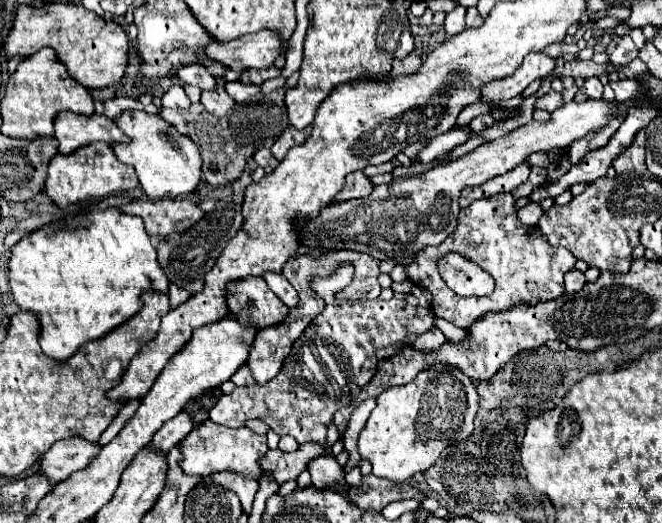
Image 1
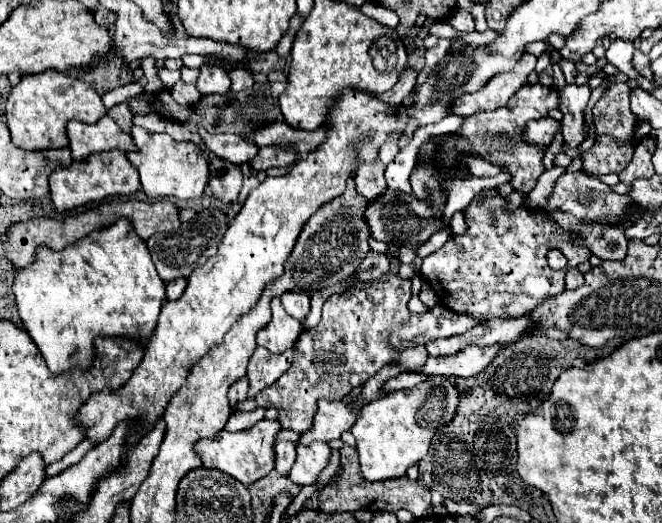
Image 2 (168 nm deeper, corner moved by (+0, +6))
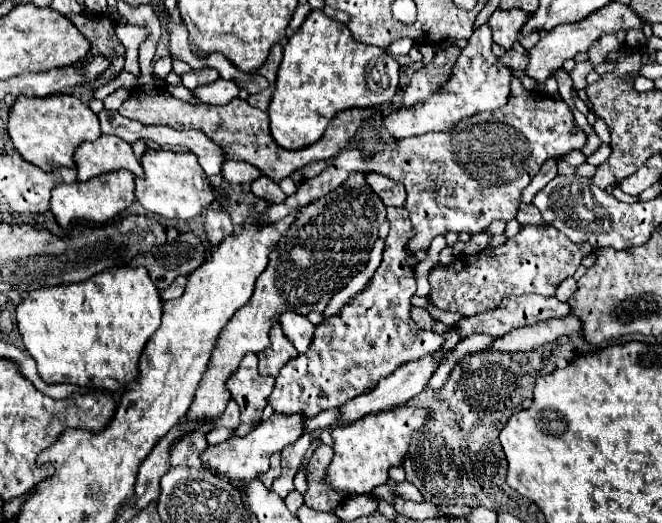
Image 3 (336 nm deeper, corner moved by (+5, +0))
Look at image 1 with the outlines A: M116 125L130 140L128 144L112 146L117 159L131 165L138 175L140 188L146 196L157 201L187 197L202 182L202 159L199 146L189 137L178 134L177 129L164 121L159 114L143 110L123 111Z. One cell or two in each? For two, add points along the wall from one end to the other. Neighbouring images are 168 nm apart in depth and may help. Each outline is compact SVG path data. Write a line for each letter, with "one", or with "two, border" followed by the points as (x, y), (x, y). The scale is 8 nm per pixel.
A: one

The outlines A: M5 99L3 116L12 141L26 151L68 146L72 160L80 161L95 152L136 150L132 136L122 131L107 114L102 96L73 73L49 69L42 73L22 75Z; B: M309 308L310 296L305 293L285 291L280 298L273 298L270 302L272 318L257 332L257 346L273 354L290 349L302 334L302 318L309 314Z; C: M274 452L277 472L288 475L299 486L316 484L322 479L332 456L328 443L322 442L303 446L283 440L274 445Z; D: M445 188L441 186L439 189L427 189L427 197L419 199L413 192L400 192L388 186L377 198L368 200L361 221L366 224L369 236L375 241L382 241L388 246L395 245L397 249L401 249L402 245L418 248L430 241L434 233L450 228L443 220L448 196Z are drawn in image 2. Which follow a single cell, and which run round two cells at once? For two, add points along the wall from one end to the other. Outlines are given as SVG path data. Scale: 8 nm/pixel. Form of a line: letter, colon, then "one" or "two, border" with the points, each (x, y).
A: two, border (106, 114), (92, 123), (70, 119), (65, 124), (68, 145)
B: two, border (280, 298), (282, 308), (300, 322)
C: two, border (296, 444), (296, 457), (288, 470), (288, 474)
D: one

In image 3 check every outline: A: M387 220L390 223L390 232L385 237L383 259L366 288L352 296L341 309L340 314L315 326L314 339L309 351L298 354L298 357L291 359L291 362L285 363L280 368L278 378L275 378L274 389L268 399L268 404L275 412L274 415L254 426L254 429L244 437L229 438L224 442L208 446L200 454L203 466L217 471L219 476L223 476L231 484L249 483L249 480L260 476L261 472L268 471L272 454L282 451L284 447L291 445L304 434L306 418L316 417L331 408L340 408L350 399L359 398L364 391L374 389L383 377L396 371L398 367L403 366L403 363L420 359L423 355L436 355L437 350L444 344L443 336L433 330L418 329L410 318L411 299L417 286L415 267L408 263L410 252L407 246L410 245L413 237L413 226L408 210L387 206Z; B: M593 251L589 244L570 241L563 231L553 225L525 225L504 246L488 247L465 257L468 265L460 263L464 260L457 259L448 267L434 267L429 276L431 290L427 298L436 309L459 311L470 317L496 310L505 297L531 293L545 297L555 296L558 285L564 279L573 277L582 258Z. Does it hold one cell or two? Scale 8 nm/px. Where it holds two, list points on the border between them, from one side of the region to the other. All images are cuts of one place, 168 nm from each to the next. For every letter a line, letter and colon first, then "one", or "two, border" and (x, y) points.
A: two, border (275, 413), (298, 413), (302, 414), (305, 418)
B: one

